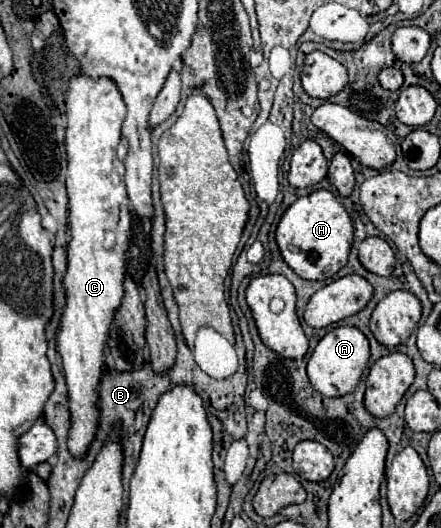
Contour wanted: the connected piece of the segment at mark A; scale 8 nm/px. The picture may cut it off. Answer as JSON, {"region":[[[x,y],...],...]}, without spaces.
{"region":[[[339,326],[333,328],[331,332],[327,332],[319,344],[315,346],[309,362],[307,362],[307,376],[311,386],[327,396],[327,398],[335,398],[335,396],[345,396],[349,392],[355,390],[355,386],[359,384],[363,370],[367,368],[369,362],[369,342],[365,338],[365,334],[353,326]]]}

